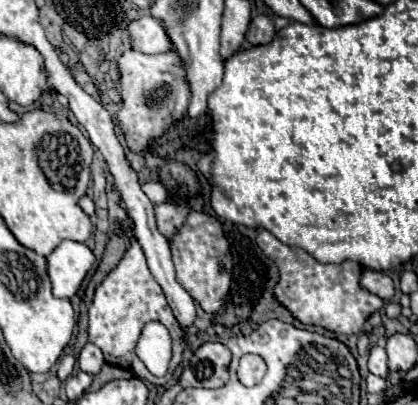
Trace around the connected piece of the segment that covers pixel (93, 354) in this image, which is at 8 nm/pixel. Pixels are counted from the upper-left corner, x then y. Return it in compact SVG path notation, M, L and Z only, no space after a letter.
M86 343L84 349L80 351L78 365L80 365L80 369L82 369L84 373L88 373L88 375L96 375L96 373L102 369L102 365L104 365L102 351L100 351L96 345Z

